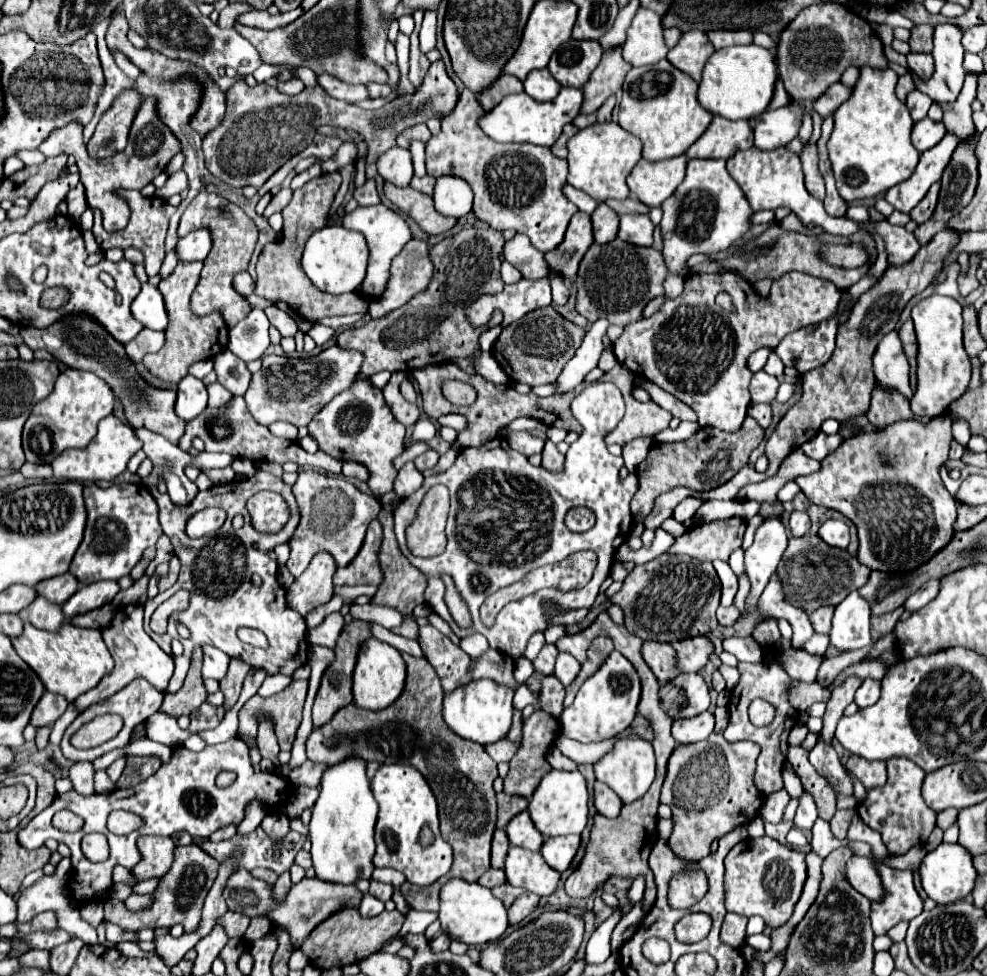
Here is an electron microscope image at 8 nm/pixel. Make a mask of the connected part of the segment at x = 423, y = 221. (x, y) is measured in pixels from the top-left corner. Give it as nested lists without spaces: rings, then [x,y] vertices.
[[[385,182],[385,196],[397,208],[407,212],[427,234],[449,232],[457,222],[457,218],[449,218],[449,216],[439,214],[433,206],[433,198],[413,190],[411,186],[399,188],[399,186],[393,186],[393,184]]]

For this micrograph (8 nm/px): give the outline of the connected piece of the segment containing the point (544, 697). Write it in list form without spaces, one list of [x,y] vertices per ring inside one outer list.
[[[545,676],[539,692],[541,710],[551,714],[553,718],[559,718],[563,712],[563,698],[565,698],[565,688],[561,686],[561,682],[557,682],[555,676]]]

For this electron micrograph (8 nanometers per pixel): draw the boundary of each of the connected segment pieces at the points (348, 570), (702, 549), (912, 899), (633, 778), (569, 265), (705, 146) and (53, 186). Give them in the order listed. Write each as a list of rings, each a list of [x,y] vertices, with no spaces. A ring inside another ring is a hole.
[[[374,519],[367,528],[365,542],[353,558],[353,562],[345,568],[337,568],[337,574],[333,576],[335,586],[343,584],[379,584],[383,581],[383,571],[377,562],[377,550],[381,546],[383,530],[378,519]]]
[[[729,518],[721,522],[709,522],[685,532],[669,548],[669,554],[687,554],[697,560],[729,560],[731,552],[741,548],[745,536],[745,520]]]
[[[879,862],[875,866],[881,870],[885,890],[889,890],[885,902],[877,902],[871,908],[871,922],[873,932],[885,934],[889,928],[893,928],[901,920],[913,920],[917,914],[923,912],[923,900],[919,898],[915,886],[913,886],[913,872],[905,870],[893,870]]]
[[[619,738],[613,744],[613,750],[607,752],[601,760],[593,764],[595,778],[605,782],[619,798],[621,802],[633,802],[649,790],[653,778],[655,778],[655,754],[653,746],[645,740],[635,740],[635,738]]]
[[[577,212],[571,218],[571,224],[567,228],[567,234],[561,246],[545,254],[551,272],[561,272],[565,278],[573,280],[579,268],[579,262],[591,244],[593,244],[591,216],[585,212]]]
[[[715,116],[705,134],[687,150],[689,158],[731,158],[739,150],[753,146],[753,128],[745,120],[725,120]]]
[[[69,174],[69,176],[61,176],[49,184],[45,184],[39,192],[39,196],[31,202],[29,212],[25,218],[13,220],[15,224],[15,232],[25,232],[27,228],[31,228],[37,222],[49,220],[57,214],[57,206],[59,202],[65,198],[67,190],[74,188],[80,182],[79,174]]]

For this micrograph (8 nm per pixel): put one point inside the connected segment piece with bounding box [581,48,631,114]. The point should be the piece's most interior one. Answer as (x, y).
(607, 78)

